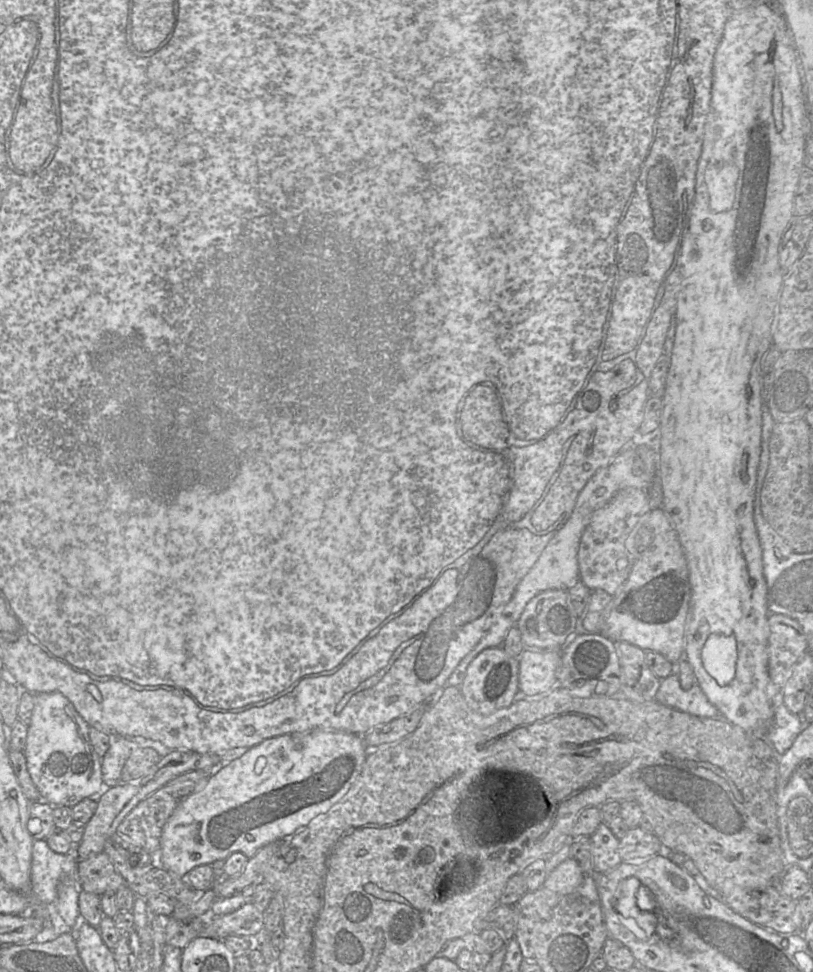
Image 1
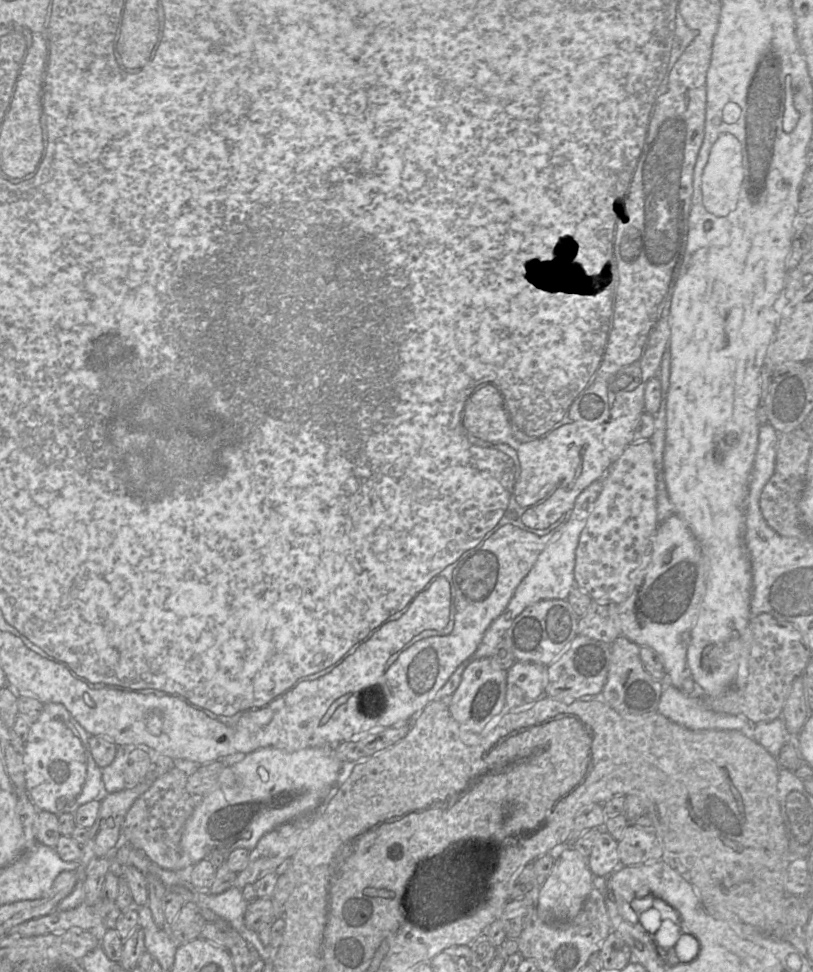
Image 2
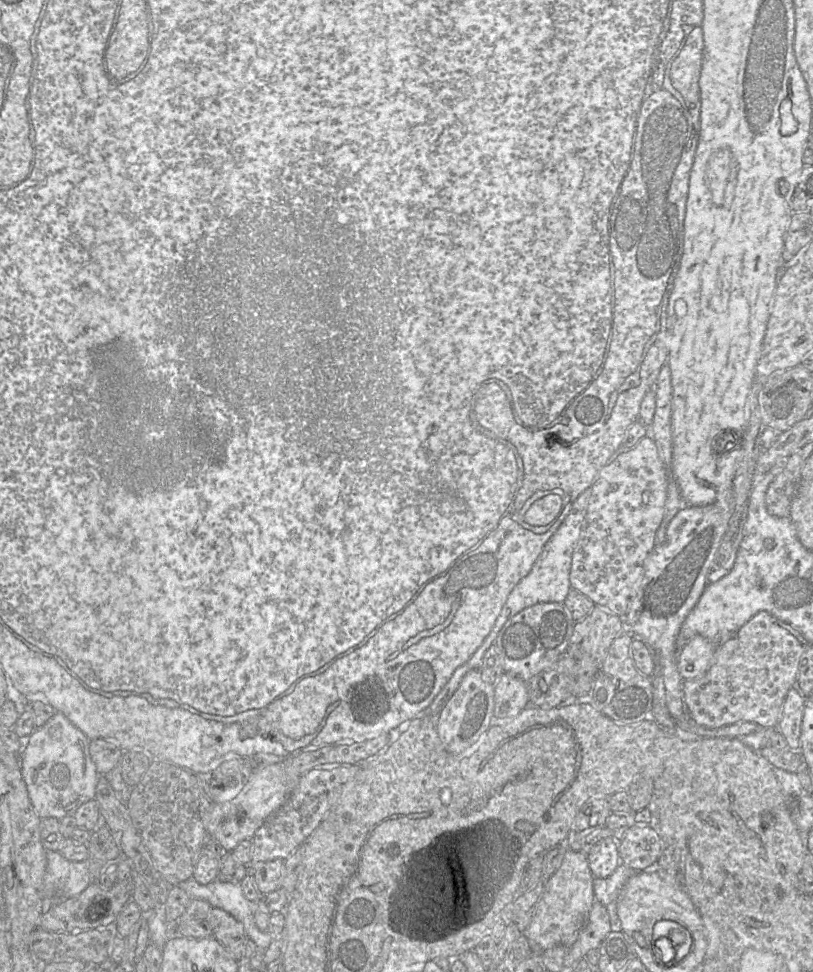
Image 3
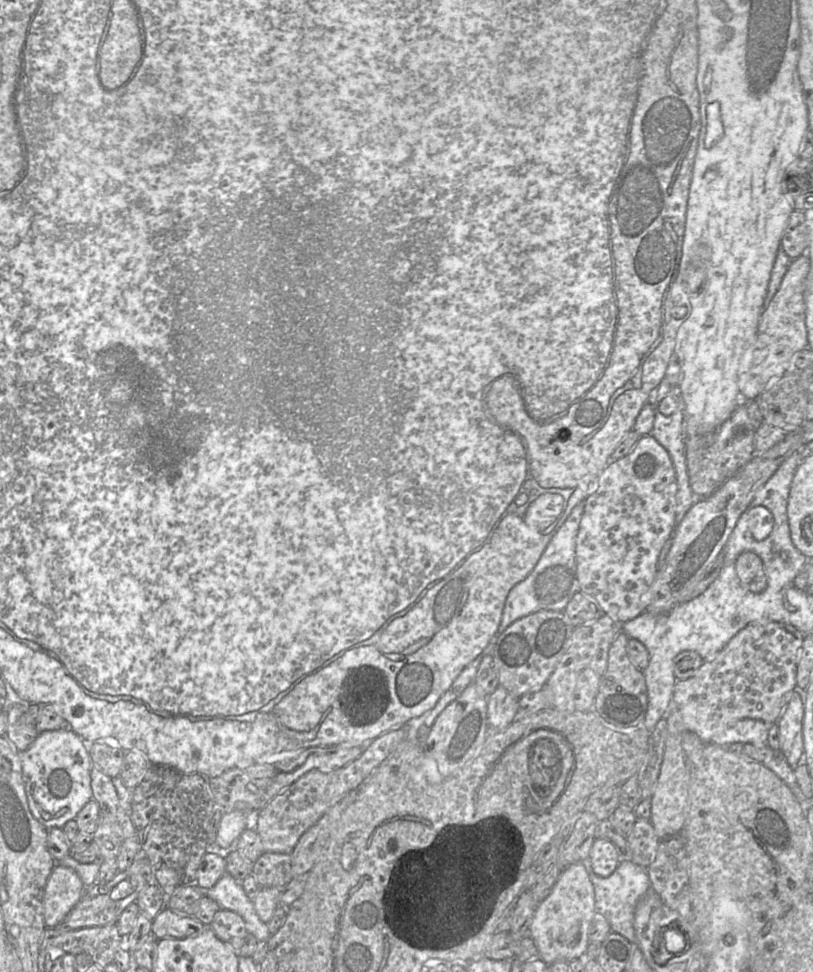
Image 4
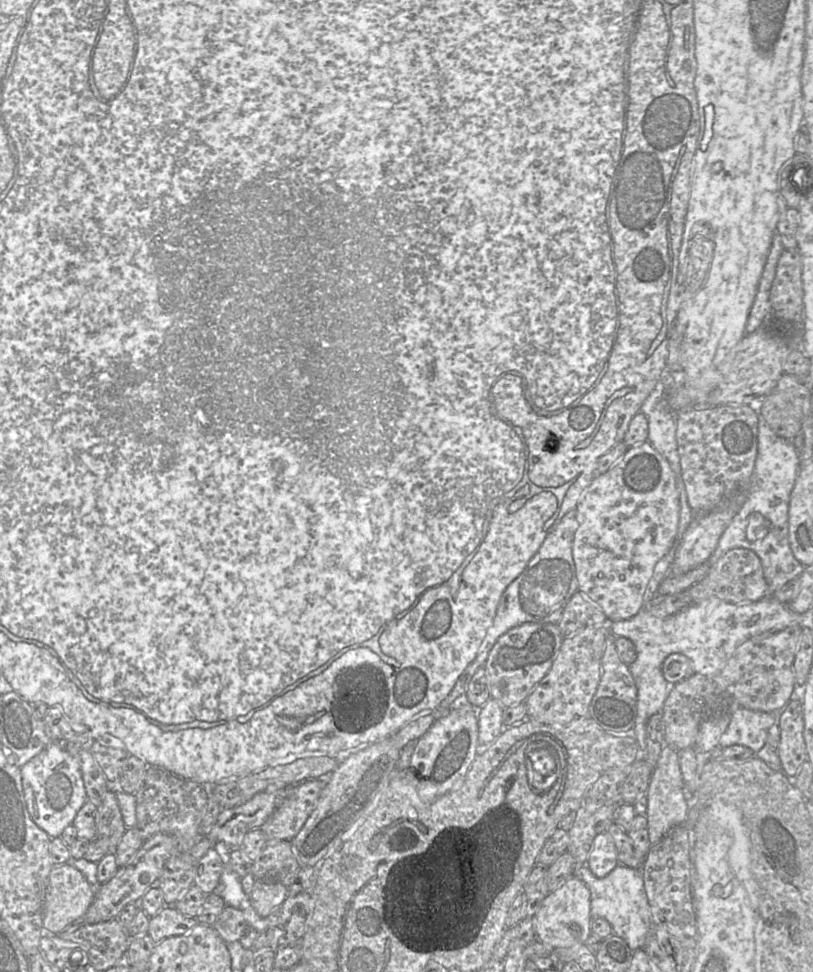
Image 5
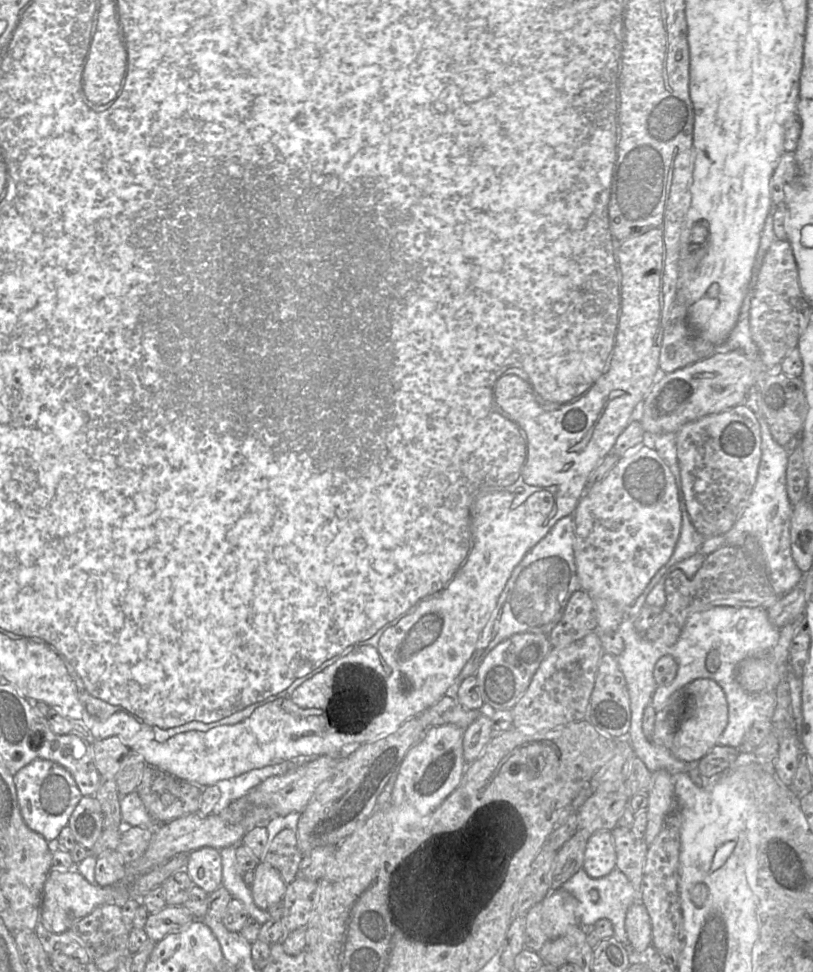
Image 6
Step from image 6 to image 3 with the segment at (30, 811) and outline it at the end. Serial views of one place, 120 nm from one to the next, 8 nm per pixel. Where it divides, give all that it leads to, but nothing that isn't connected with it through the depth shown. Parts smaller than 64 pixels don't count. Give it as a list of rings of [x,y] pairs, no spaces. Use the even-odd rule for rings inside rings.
[[[60,712],[25,740],[20,768],[30,801],[41,819],[73,816],[83,804],[95,799],[100,774],[91,759],[89,746],[85,734]]]

